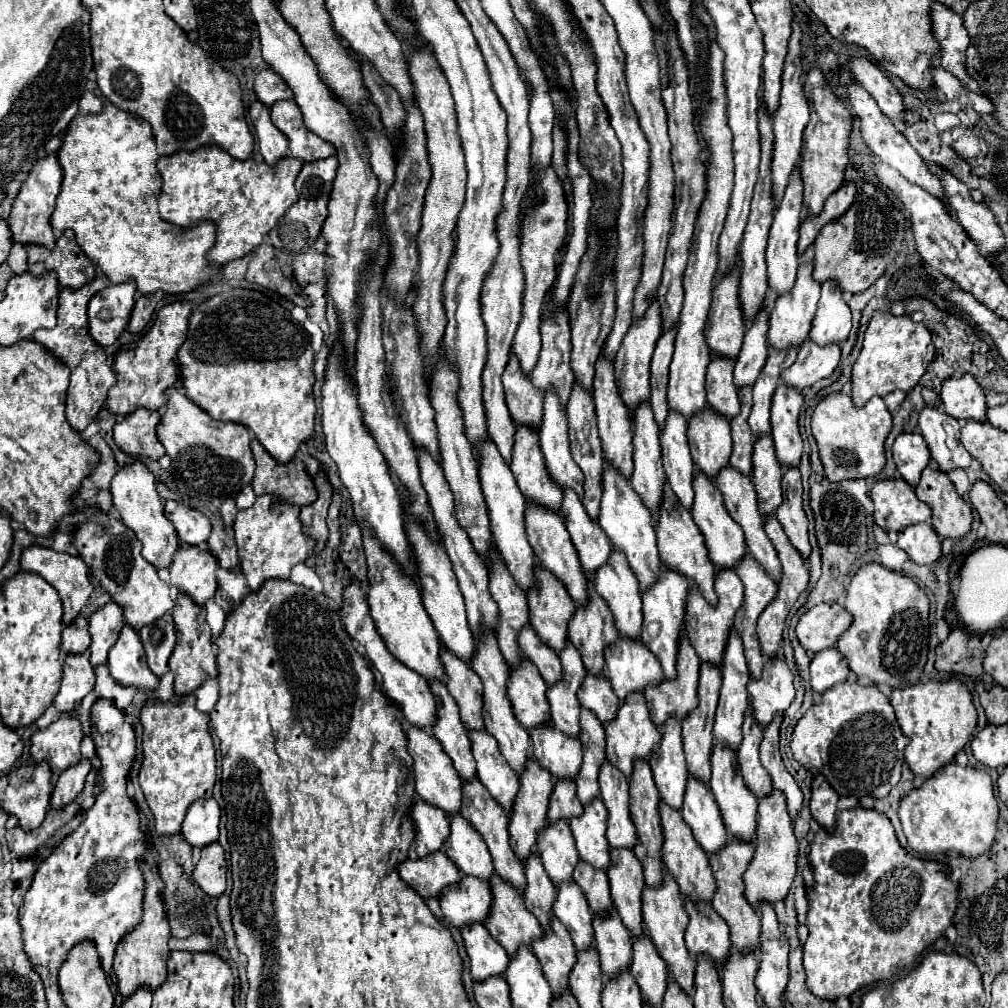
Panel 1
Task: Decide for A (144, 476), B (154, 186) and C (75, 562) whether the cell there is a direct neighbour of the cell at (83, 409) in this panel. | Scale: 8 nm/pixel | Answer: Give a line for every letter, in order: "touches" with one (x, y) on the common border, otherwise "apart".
A: apart
B: touches (105, 276)
C: apart

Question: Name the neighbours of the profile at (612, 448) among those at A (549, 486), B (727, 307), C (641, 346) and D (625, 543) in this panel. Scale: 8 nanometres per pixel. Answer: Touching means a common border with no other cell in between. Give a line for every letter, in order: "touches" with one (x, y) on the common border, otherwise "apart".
A: apart
B: apart
C: touches (618, 389)
D: touches (617, 469)

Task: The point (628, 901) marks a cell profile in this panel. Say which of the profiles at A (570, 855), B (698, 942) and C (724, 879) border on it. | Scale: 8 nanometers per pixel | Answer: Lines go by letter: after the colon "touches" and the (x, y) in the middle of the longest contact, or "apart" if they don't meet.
A: apart
B: apart
C: apart

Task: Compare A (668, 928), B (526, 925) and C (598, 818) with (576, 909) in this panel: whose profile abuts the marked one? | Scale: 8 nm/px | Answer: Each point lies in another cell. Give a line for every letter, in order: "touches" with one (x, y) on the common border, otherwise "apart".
A: apart
B: apart
C: apart

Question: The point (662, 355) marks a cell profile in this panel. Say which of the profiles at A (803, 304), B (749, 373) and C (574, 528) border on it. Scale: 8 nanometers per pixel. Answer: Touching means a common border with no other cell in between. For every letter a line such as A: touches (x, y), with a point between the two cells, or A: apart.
A: apart
B: apart
C: apart

